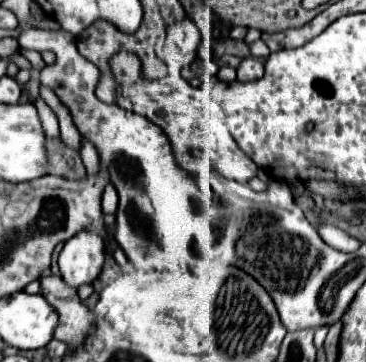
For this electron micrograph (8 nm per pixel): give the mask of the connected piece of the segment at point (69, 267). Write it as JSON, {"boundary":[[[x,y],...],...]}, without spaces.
{"boundary":[[[85,231],[69,239],[57,259],[61,279],[73,287],[79,289],[85,283],[93,283],[103,267],[105,251],[103,251],[103,239],[99,235]]]}

